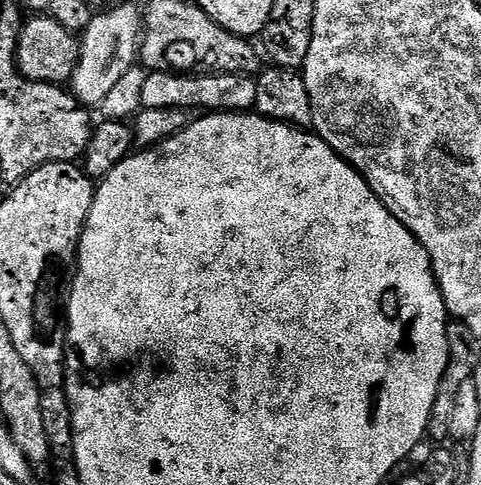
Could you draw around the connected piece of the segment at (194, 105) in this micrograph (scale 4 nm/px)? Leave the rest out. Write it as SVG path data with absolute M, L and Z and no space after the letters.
M147 73L142 105L145 108L177 108L195 112L247 113L256 102L256 80L245 74L166 74Z

